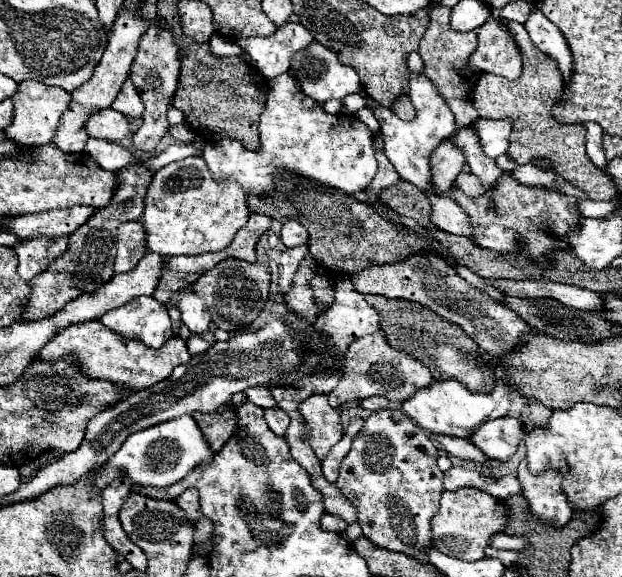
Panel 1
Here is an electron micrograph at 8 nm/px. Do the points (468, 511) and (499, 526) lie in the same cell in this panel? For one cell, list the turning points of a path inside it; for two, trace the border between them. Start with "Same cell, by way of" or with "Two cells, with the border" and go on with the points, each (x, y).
Same cell, by way of (470, 517)

